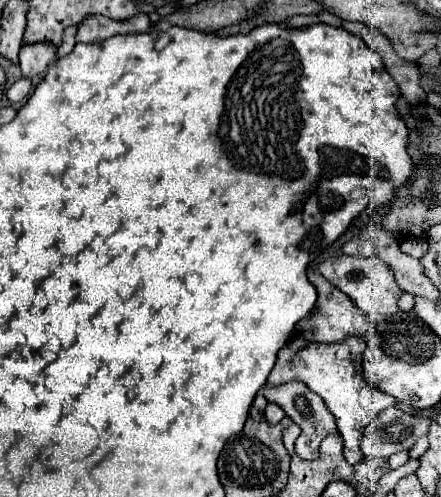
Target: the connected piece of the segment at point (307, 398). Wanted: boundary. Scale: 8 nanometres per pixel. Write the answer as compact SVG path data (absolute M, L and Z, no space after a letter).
M297 380L279 384L279 386L269 386L269 384L265 384L263 394L265 394L265 398L267 398L269 402L279 404L279 406L285 410L285 414L301 428L301 434L299 434L299 438L297 438L297 442L295 442L297 454L299 454L301 458L305 458L305 460L309 460L309 458L311 458L311 460L319 458L319 442L327 436L327 432L337 432L335 420L333 420L331 412L327 412L327 406L323 404L323 400L319 400L319 396L315 396L315 392L311 392L303 382L297 382Z

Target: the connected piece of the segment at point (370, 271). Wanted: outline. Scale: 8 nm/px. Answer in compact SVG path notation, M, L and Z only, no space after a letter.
M337 256L317 264L317 270L341 292L345 292L357 306L365 312L369 320L377 320L379 316L391 316L397 312L397 298L401 288L397 288L395 278L391 276L389 266L377 258L363 258L363 256Z

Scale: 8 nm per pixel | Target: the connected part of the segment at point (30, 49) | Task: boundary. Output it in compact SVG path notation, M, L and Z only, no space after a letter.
M27 44L21 46L19 52L19 68L25 78L33 78L37 74L43 74L51 62L57 60L57 48L51 48L51 44Z

